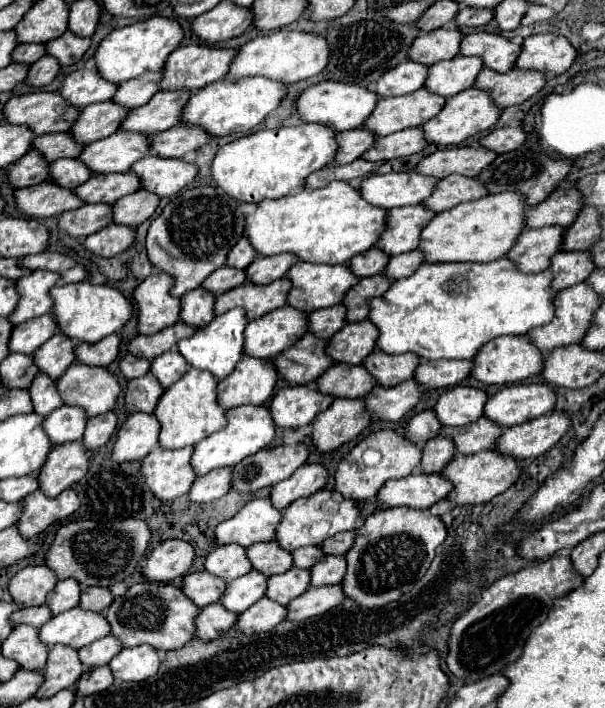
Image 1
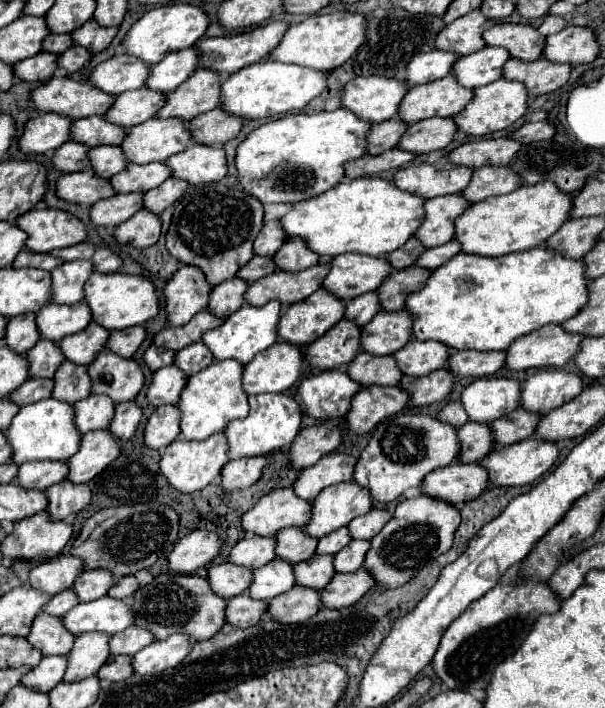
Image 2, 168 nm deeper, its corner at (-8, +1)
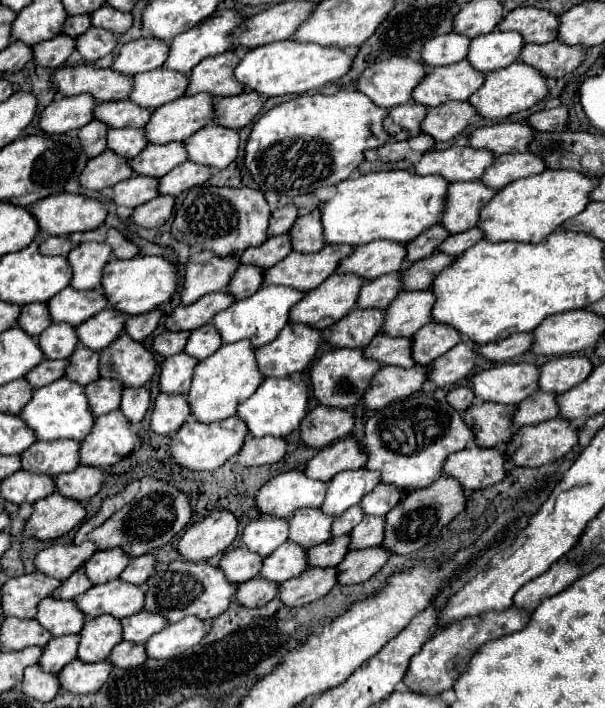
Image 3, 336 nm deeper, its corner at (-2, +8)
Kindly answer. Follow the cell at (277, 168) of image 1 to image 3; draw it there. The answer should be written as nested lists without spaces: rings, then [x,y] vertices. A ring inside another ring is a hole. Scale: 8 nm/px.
[[[356,90],[334,96],[296,96],[290,102],[274,106],[254,122],[244,148],[244,164],[258,188],[278,196],[286,194],[294,198],[322,186],[338,184],[364,160],[364,150],[378,148],[386,142],[388,134],[382,130],[386,112]]]

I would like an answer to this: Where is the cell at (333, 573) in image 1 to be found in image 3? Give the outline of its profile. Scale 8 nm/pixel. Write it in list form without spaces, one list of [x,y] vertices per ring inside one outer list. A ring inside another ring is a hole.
[[[364,518],[360,524],[356,524],[350,532],[350,546],[348,550],[362,550],[372,548],[382,542],[384,534],[384,518]]]

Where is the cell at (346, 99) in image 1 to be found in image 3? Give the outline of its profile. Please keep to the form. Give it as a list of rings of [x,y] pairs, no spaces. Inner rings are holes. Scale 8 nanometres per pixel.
[[[388,58],[388,62],[378,62],[378,64],[372,64],[370,68],[366,68],[354,84],[356,84],[356,90],[366,94],[376,106],[394,108],[394,106],[400,106],[400,104],[406,104],[412,100],[410,94],[422,78],[424,78],[422,62],[408,60],[408,58]]]

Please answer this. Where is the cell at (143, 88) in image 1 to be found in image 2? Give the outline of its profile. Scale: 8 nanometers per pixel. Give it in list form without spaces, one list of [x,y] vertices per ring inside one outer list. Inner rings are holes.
[[[196,45],[188,49],[172,51],[160,63],[152,65],[146,87],[154,91],[170,93],[178,85],[182,85],[198,69],[198,65],[200,65],[200,51]]]

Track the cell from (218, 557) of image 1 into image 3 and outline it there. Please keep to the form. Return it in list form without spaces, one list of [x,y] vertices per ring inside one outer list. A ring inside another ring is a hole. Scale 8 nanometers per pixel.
[[[258,518],[242,532],[242,546],[266,558],[288,540],[288,524],[280,518]]]

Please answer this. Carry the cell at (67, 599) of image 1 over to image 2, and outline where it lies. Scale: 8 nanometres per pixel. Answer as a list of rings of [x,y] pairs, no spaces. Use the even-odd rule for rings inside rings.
[[[88,569],[78,577],[74,589],[80,601],[94,601],[104,597],[112,585],[114,585],[114,575],[108,569]]]

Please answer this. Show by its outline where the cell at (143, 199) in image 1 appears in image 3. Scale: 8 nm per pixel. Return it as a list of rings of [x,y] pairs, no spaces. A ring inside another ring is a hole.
[[[186,160],[180,166],[176,166],[172,172],[168,172],[166,176],[160,178],[158,194],[178,196],[182,190],[204,184],[210,178],[210,174],[212,174],[212,168],[204,168],[204,166],[198,166],[190,160]]]

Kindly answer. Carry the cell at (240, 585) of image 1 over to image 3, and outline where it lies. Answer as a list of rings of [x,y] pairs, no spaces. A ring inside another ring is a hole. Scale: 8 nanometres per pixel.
[[[284,542],[280,548],[276,548],[272,554],[268,554],[264,558],[260,578],[282,584],[282,582],[298,576],[306,568],[308,568],[306,550],[296,546],[294,542]]]

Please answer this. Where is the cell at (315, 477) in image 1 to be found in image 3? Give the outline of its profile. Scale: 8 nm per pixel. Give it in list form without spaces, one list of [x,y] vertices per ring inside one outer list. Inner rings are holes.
[[[342,438],[326,448],[322,448],[304,468],[304,474],[312,480],[328,482],[334,474],[342,470],[362,468],[366,454],[354,438]]]

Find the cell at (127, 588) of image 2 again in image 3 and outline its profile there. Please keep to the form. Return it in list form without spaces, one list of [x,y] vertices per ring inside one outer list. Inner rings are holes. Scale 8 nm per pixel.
[[[146,554],[140,558],[132,558],[126,566],[126,570],[120,574],[120,580],[130,582],[130,584],[144,584],[154,570],[154,556]]]

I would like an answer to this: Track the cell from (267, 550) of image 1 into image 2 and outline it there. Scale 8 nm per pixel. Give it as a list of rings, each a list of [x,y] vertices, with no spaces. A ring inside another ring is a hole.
[[[286,527],[276,533],[278,541],[278,557],[290,561],[292,565],[306,561],[314,555],[314,549],[318,547],[318,539],[310,537],[304,527]]]

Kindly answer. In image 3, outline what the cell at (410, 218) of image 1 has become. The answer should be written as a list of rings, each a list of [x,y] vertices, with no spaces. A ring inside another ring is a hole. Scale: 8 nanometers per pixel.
[[[480,180],[456,182],[448,186],[444,198],[444,212],[440,224],[450,232],[464,232],[474,228],[478,222],[480,208],[494,196],[494,190],[488,190]]]

